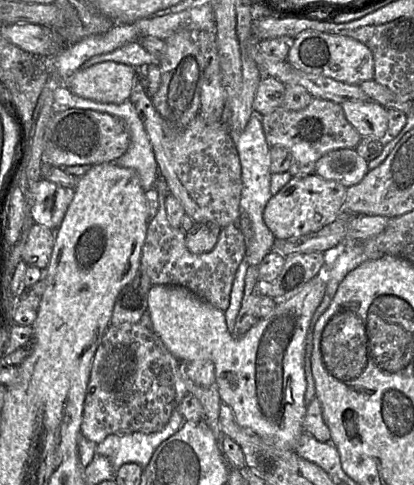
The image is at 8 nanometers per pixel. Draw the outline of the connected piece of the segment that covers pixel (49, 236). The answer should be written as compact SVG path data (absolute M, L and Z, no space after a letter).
M37 223L31 227L22 252L22 259L27 265L39 269L47 268L55 244L55 231Z

